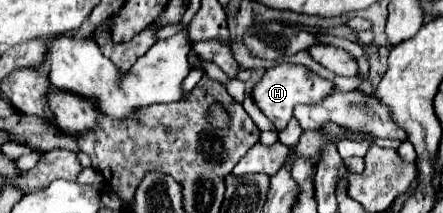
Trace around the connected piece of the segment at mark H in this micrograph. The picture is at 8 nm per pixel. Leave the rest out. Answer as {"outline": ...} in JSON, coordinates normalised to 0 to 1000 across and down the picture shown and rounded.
{"outline":[[[632,296],[623,315],[609,315],[591,371],[569,408],[569,465],[578,484],[578,502],[619,577],[619,596],[628,615],[637,615],[646,596],[646,577],[659,559],[659,521],[668,493],[691,484],[691,493],[709,493],[718,474],[727,474],[745,427],[749,427],[749,390],[718,362],[709,333],[691,324],[686,305],[659,305],[659,296]]]}

